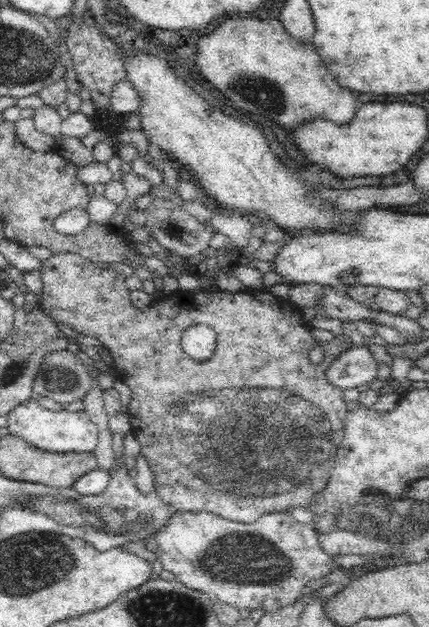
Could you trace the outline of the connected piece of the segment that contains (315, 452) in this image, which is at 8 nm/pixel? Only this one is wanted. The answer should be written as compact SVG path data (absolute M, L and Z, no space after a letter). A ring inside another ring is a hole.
M60 253L50 255L41 266L41 278L43 286L38 303L40 308L57 322L68 324L86 336L98 338L103 347L107 349L113 358L113 367L118 378L132 389L132 400L127 406L131 430L141 444L141 455L145 457L155 476L154 490L164 501L173 506L175 510L182 512L209 512L229 521L251 523L257 521L263 514L284 512L292 508L306 507L314 494L322 492L328 482L330 468L335 464L335 456L343 439L345 420L349 413L349 407L344 400L344 389L330 384L326 371L332 362L348 350L351 346L346 335L335 337L323 344L316 342L310 335L311 324L304 320L300 308L291 303L286 297L276 297L268 290L231 292L214 292L204 289L198 292L176 291L169 295L161 295L159 301L152 302L144 309L132 307L130 304L130 289L126 287L126 277L114 269L102 269L94 267L92 263L84 261L82 257L74 253ZM193 324L207 324L216 333L215 355L204 362L192 360L181 346L182 333ZM322 346L323 362L315 364L310 361L310 350Z

